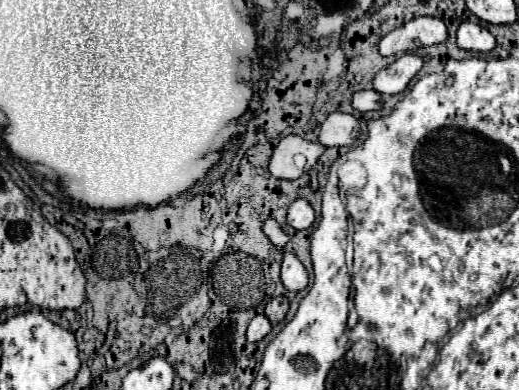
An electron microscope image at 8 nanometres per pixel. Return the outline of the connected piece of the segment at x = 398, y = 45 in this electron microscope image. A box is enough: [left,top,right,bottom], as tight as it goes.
[379,16,447,56]

